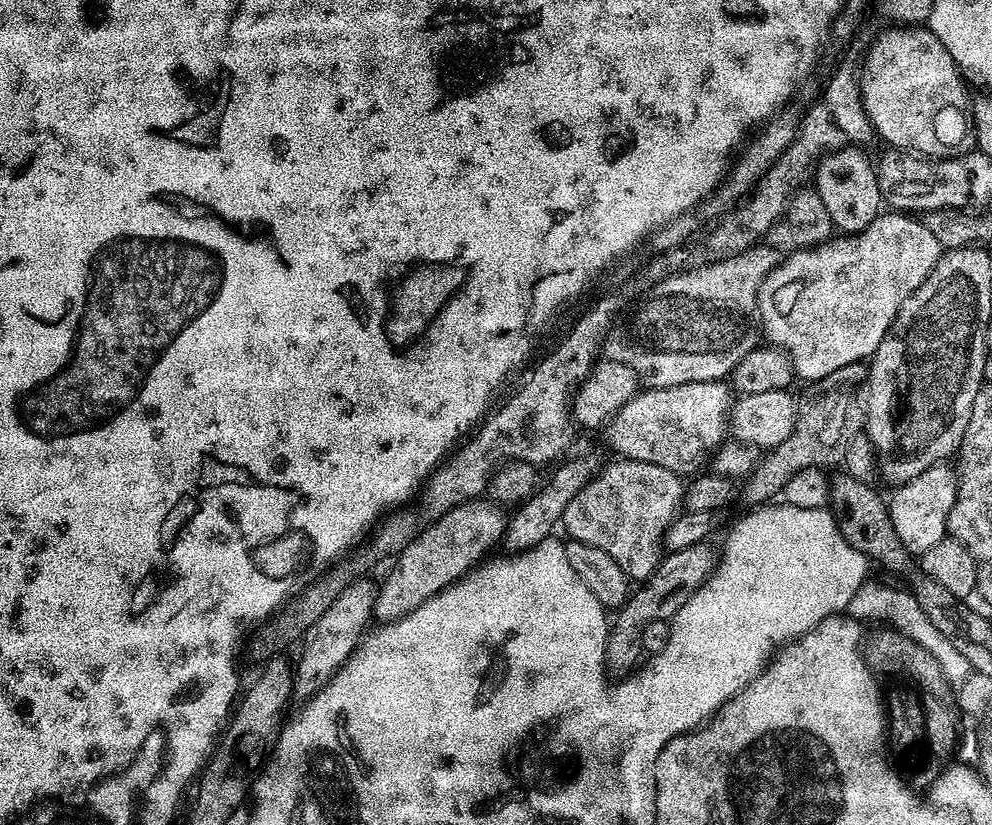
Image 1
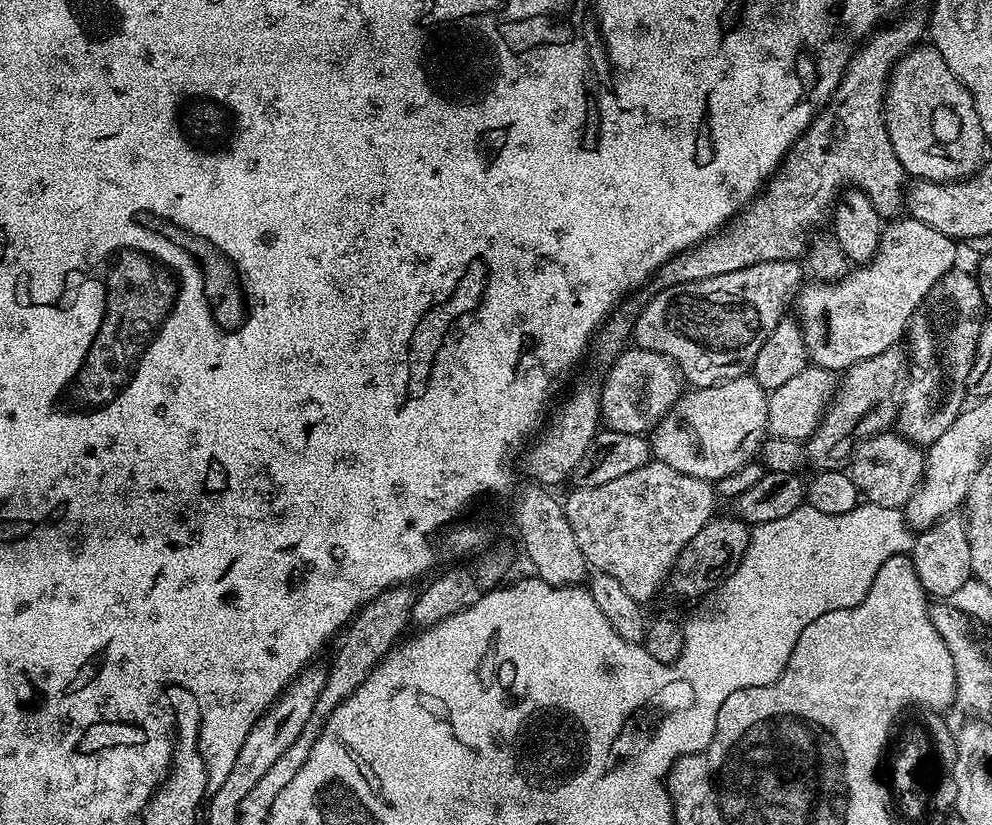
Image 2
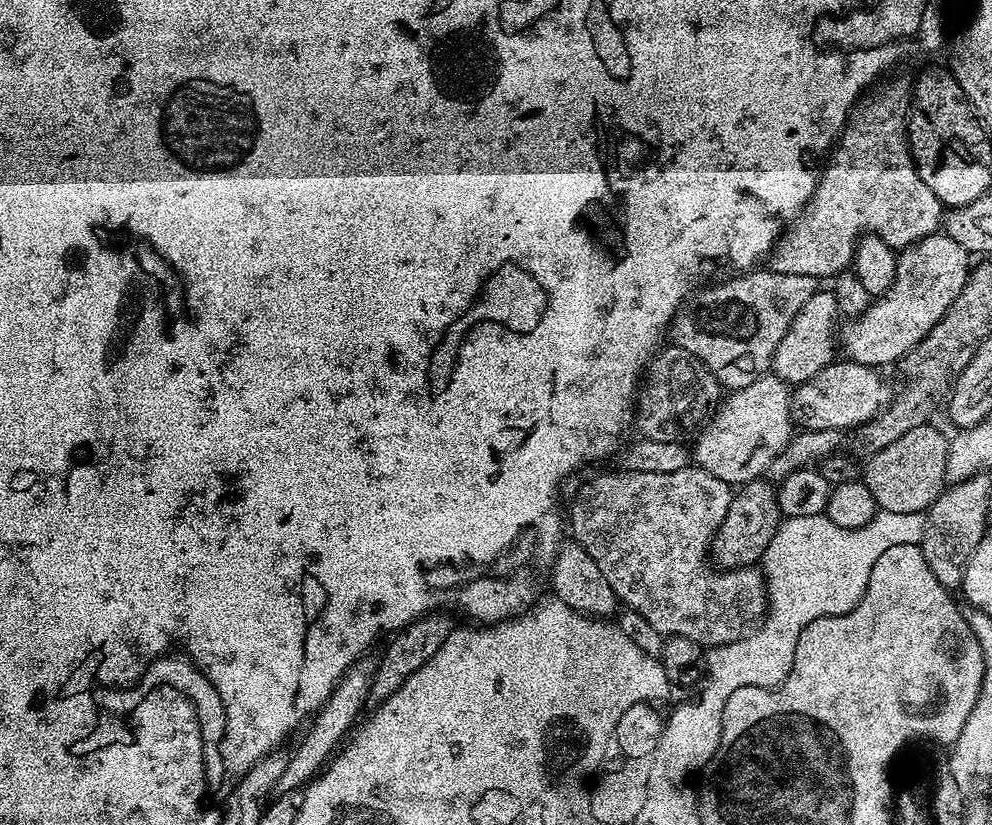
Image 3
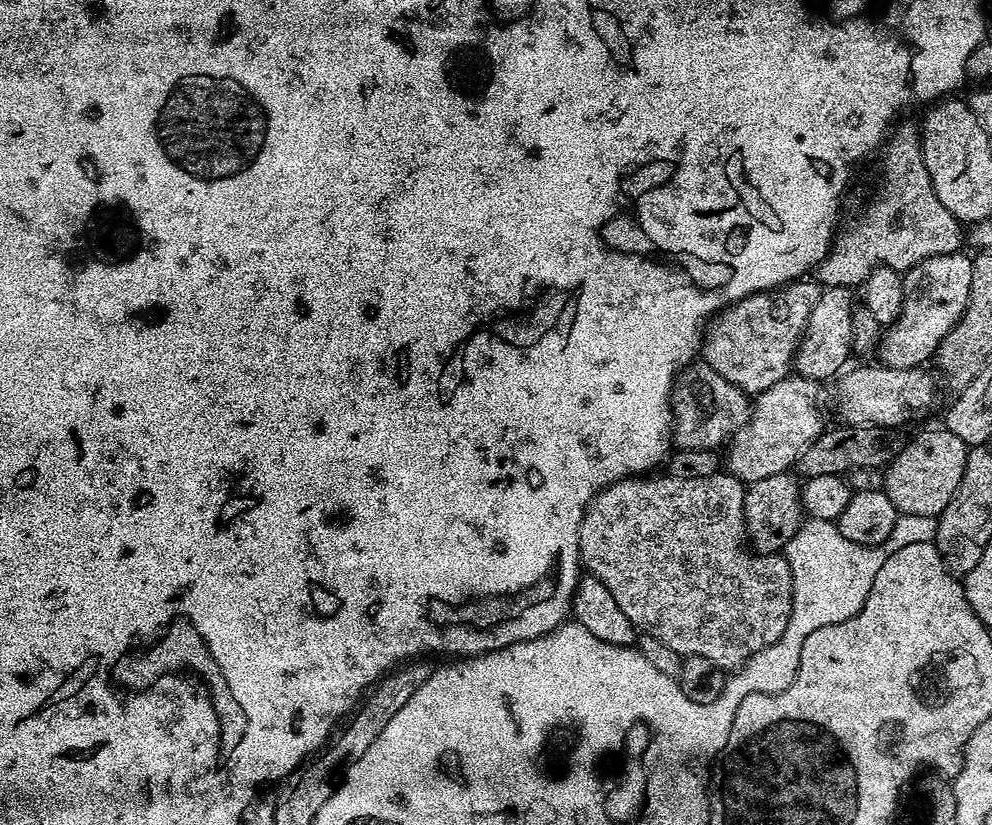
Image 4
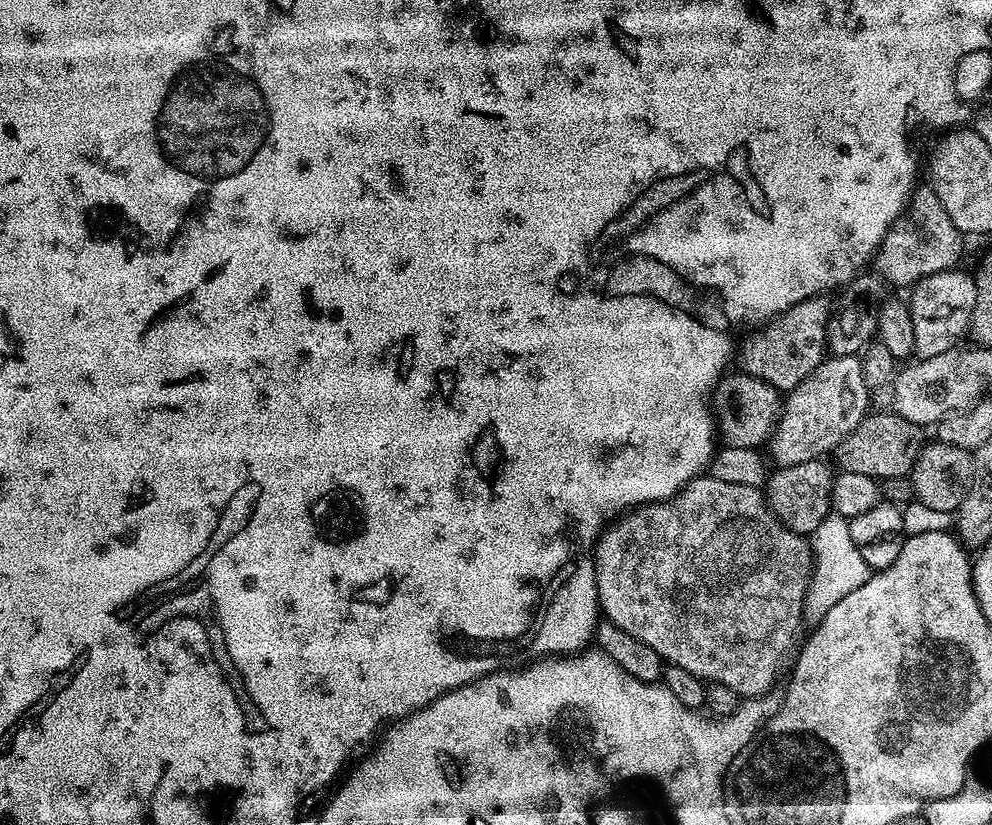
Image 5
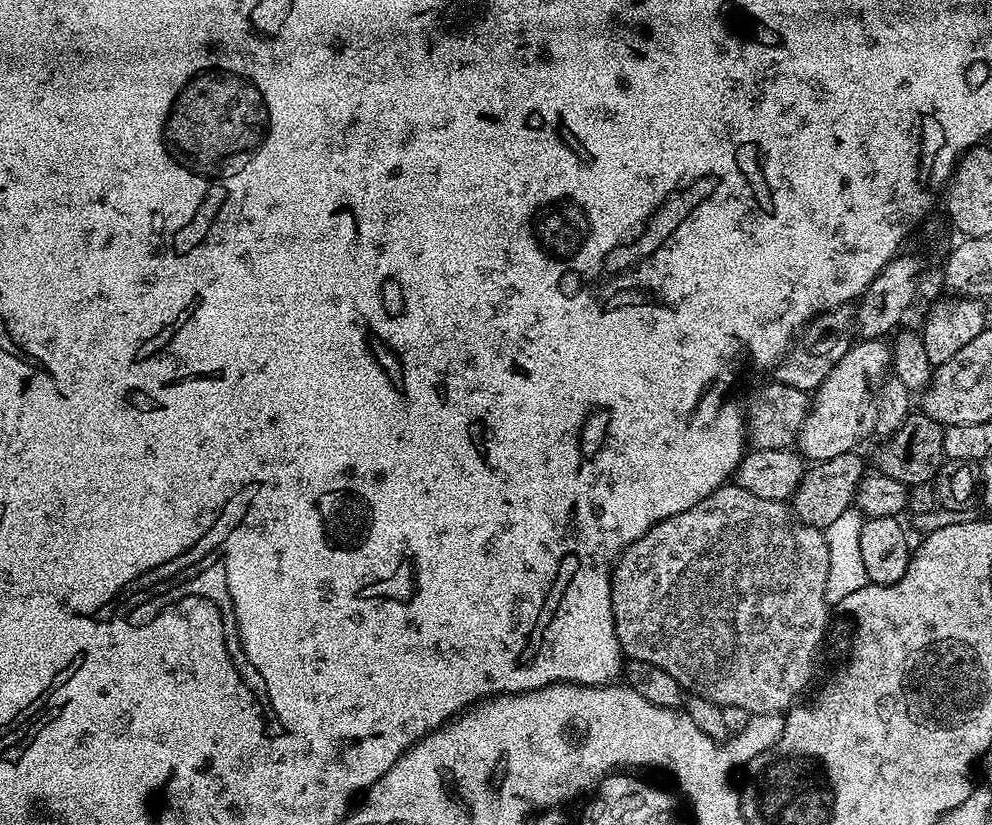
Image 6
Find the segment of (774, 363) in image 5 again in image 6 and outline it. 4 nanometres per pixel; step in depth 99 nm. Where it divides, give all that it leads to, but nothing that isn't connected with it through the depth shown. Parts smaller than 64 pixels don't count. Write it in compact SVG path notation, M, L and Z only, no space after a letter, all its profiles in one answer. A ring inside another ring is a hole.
M842 304L822 312L813 320L808 321L800 329L790 345L790 351L775 365L775 379L786 386L794 386L794 390L812 394L820 387L820 383L838 366L849 348L854 343L854 308L852 304Z

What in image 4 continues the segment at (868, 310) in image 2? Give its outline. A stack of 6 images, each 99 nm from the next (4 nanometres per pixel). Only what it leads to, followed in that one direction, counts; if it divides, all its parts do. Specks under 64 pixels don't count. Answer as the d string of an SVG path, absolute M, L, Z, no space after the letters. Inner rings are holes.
M963 251L950 254L938 254L934 258L926 258L918 262L913 268L903 273L906 291L904 305L900 316L892 324L887 325L886 331L881 335L878 345L879 363L886 368L918 368L928 363L935 357L936 348L950 334L950 330L962 318L966 310L966 302L970 298L970 278L972 277L971 255L964 256Z

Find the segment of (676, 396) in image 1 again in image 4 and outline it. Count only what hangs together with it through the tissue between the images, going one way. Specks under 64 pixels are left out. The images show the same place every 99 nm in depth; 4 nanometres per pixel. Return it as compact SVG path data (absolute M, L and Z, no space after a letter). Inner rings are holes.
M789 374L786 378L782 378L782 382L774 382L770 390L759 393L751 401L752 412L747 422L733 434L731 440L727 441L727 471L738 477L745 485L758 482L758 478L770 478L770 474L789 471L795 465L796 459L808 449L810 442L814 442L819 438L820 433L825 431L826 423L824 424L824 416L820 413L820 388L821 385L815 380Z

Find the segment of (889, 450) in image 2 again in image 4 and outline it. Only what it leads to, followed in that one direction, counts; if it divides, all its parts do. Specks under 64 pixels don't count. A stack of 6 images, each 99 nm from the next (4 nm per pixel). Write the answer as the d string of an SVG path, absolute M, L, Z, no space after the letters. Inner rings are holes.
M943 426L920 432L912 441L905 443L896 457L883 469L883 492L894 502L897 513L922 514L940 517L942 510L950 506L950 498L962 482L970 445L962 442L958 434L950 434Z

